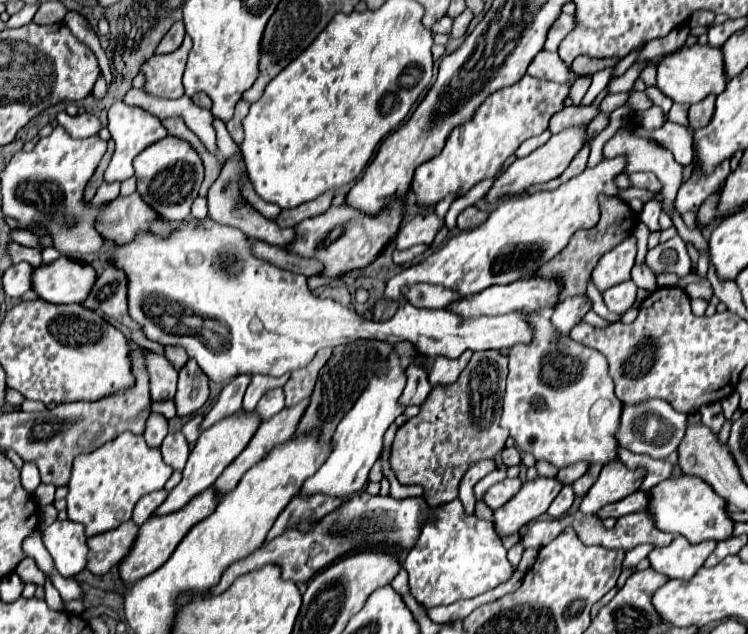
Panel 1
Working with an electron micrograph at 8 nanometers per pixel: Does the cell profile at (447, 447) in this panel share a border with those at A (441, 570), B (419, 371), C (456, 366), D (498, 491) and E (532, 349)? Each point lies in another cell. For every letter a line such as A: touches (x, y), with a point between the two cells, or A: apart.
A: touches (447, 503)
B: touches (427, 396)
C: touches (458, 375)
D: apart
E: touches (503, 396)

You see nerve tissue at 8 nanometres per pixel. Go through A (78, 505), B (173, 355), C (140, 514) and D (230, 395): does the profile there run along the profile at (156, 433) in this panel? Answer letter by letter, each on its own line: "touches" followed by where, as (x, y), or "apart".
A: touches (147, 443)
B: apart
C: apart
D: apart

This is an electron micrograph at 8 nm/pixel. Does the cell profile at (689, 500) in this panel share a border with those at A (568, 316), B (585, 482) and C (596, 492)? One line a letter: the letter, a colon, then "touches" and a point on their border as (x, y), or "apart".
A: apart
B: apart
C: touches (617, 501)

